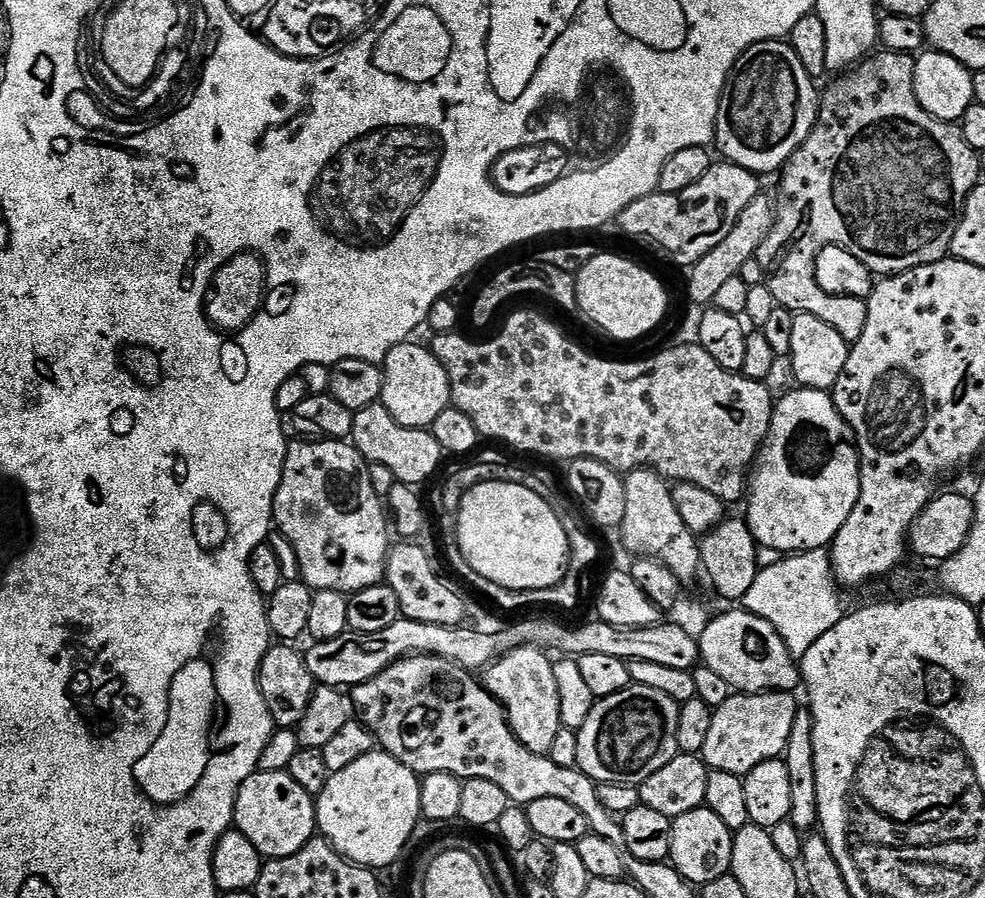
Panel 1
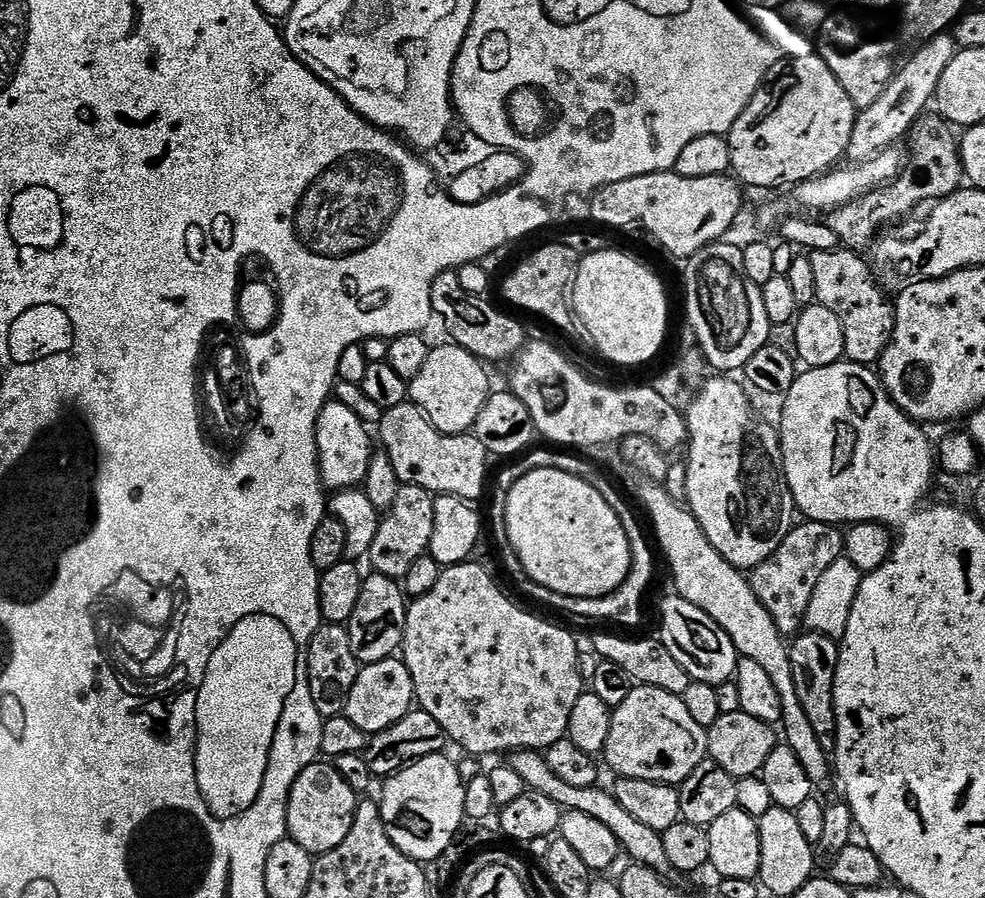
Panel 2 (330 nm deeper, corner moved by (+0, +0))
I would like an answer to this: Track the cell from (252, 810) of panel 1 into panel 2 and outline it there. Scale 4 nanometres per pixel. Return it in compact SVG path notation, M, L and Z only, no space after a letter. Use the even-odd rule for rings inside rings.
M317 762L304 769L288 799L288 836L295 844L302 846L302 850L311 852L313 857L322 856L346 842L358 803L355 790L324 763L328 762Z

